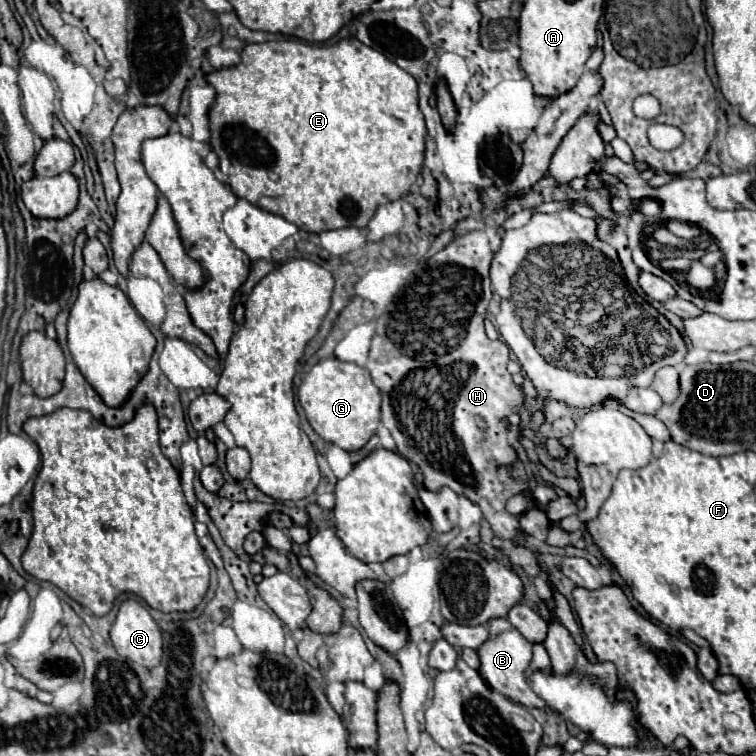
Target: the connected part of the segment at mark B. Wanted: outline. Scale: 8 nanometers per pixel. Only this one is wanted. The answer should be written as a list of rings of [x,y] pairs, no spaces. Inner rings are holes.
[[[492,618],[488,626],[488,640],[478,648],[478,658],[480,658],[480,676],[500,694],[510,698],[512,702],[524,704],[524,706],[534,706],[534,708],[544,708],[546,704],[532,692],[528,680],[526,680],[526,670],[532,658],[532,644],[506,620],[506,618]]]

